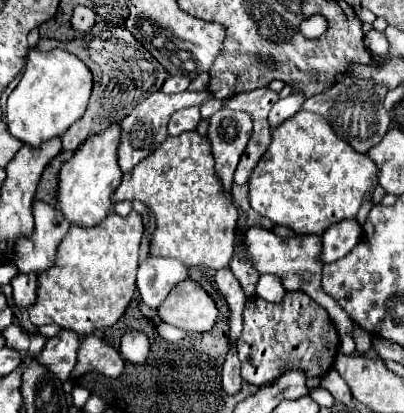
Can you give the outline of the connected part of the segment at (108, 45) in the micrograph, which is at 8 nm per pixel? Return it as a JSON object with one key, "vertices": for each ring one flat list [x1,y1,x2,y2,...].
{"vertices":[[114,27,108,31,102,31,100,35,86,35,74,41,52,41,52,39,40,39,38,49,50,51,50,49,64,49,76,55,80,61,88,65,88,69,94,75,94,89,86,107,86,113,60,137,62,139,62,151,76,151,90,135,102,133,112,123,120,123,134,105,142,103,150,93,160,91,168,73,166,69,138,43,134,41,134,35,124,27]]}

